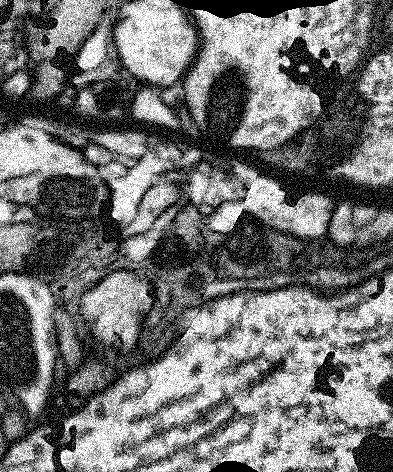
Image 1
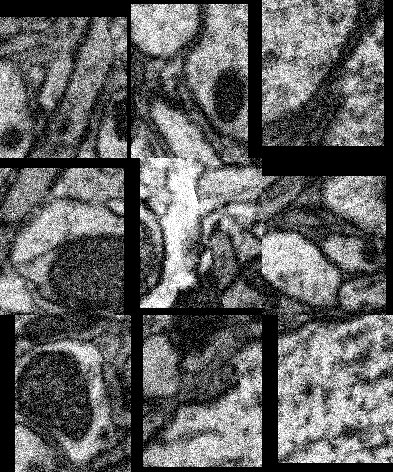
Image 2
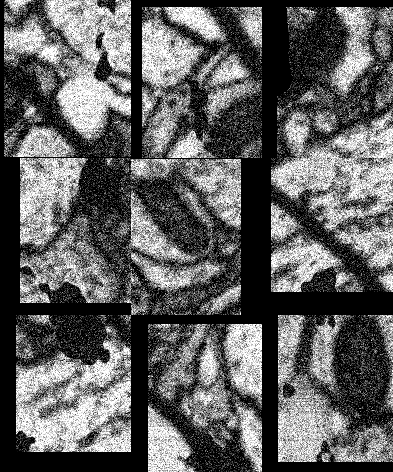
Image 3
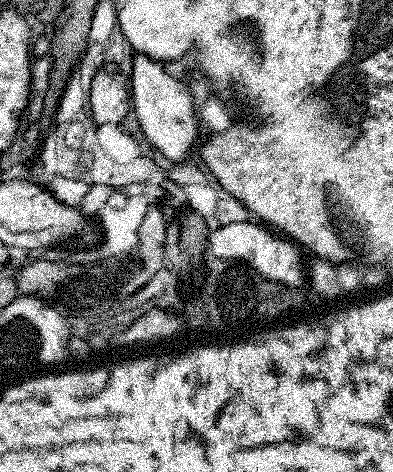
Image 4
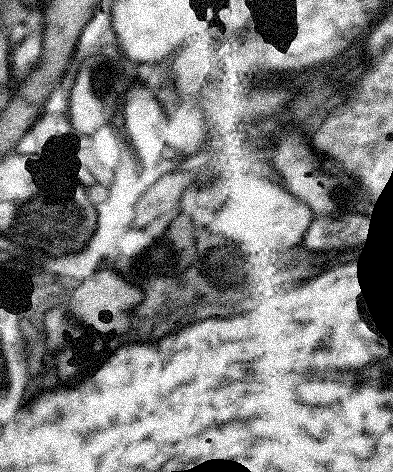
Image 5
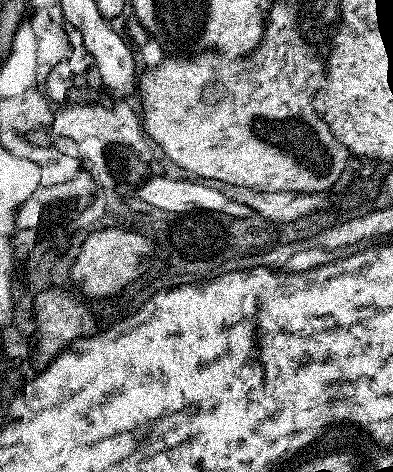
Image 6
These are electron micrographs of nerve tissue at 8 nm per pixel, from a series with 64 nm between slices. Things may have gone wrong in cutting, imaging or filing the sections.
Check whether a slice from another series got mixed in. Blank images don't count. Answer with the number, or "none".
none

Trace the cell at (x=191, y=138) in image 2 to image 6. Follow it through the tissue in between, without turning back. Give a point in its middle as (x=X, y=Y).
(x=116, y=64)

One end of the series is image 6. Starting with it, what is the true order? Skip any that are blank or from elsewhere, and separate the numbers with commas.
6, 3, 4, 1, 5, 2

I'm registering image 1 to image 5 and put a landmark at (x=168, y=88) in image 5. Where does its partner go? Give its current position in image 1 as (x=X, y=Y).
(x=180, y=112)

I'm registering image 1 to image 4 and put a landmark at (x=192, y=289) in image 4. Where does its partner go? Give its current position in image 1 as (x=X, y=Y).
(x=177, y=252)

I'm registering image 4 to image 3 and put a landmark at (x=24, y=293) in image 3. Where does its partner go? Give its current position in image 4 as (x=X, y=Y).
(x=285, y=155)

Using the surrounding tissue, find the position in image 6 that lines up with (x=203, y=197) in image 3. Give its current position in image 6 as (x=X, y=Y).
(x=328, y=128)

